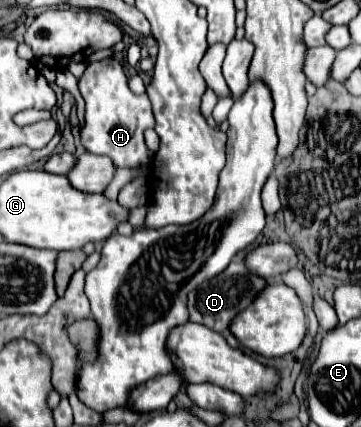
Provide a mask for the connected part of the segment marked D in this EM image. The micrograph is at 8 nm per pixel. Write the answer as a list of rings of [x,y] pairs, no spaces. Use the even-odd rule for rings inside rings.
[[[235,258],[227,266],[227,270],[223,270],[221,274],[203,282],[199,288],[195,288],[193,292],[187,294],[189,322],[199,322],[215,332],[227,332],[231,316],[235,316],[243,308],[247,308],[247,304],[251,304],[251,298],[255,298],[259,294],[259,290],[265,288],[265,284],[267,284],[267,280],[255,276],[253,272],[247,272],[247,268],[243,268],[243,260]]]

